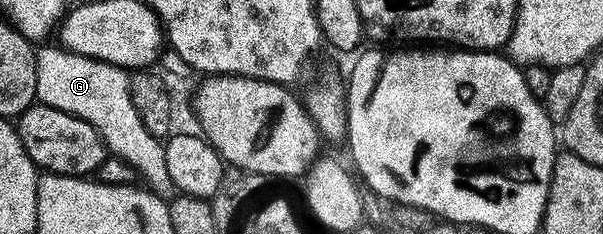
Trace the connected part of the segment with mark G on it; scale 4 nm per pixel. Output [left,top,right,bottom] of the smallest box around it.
[36,44,178,200]

